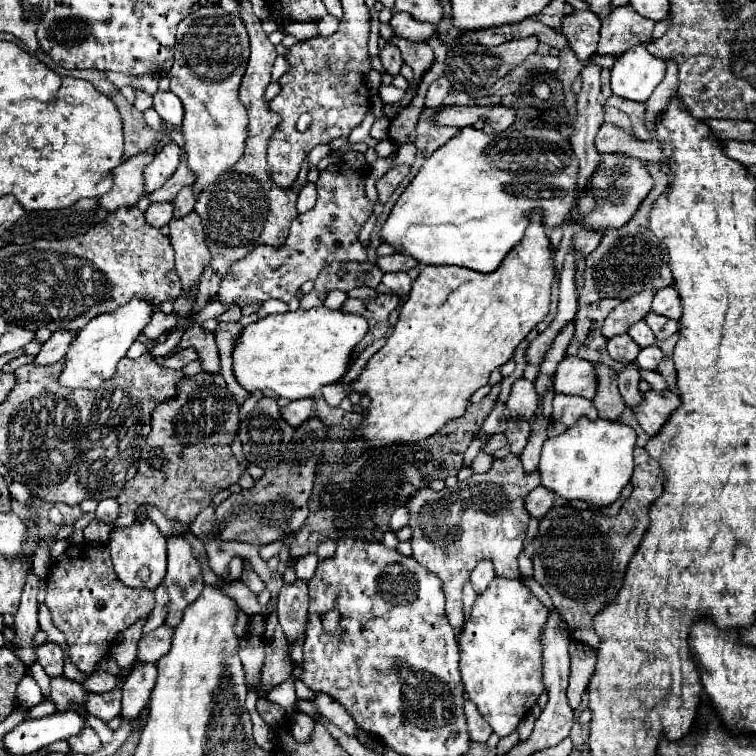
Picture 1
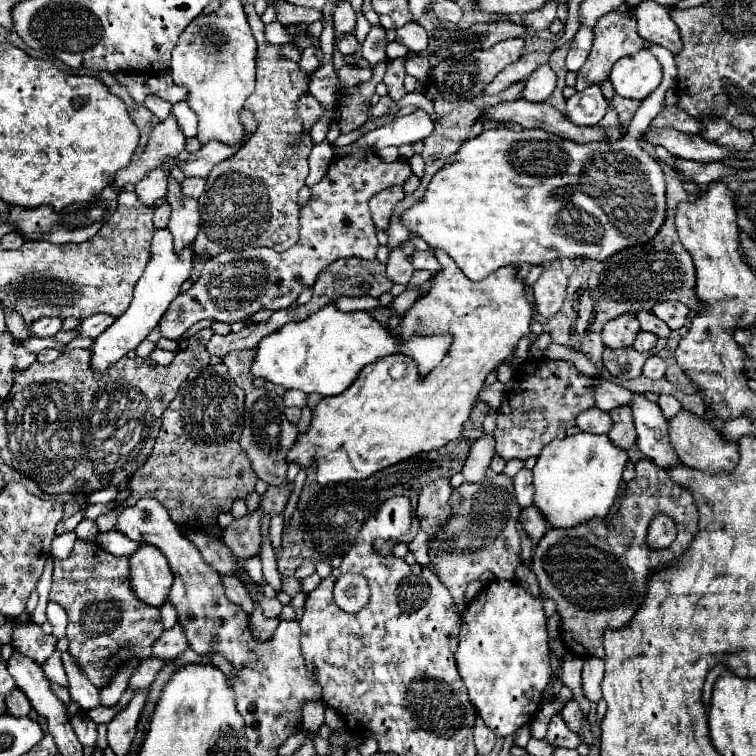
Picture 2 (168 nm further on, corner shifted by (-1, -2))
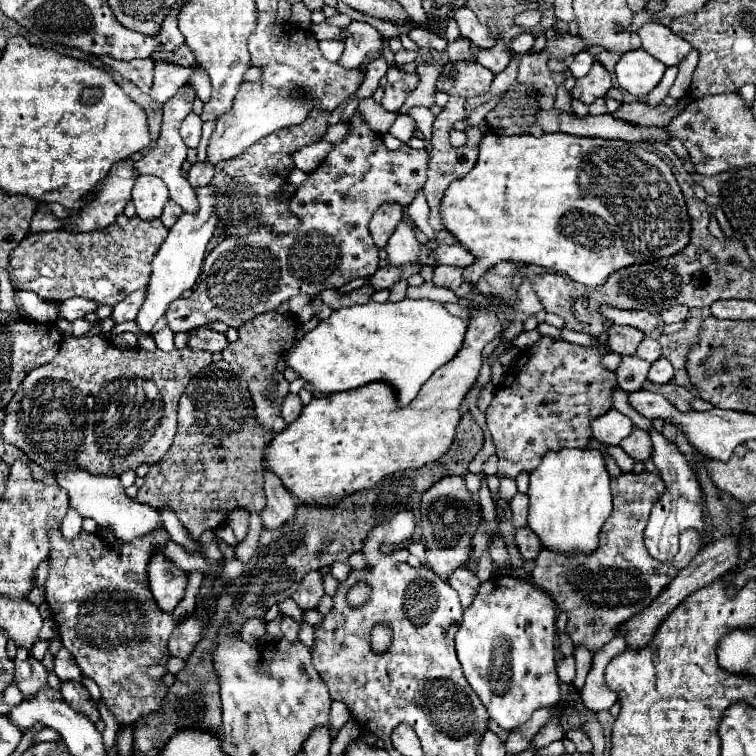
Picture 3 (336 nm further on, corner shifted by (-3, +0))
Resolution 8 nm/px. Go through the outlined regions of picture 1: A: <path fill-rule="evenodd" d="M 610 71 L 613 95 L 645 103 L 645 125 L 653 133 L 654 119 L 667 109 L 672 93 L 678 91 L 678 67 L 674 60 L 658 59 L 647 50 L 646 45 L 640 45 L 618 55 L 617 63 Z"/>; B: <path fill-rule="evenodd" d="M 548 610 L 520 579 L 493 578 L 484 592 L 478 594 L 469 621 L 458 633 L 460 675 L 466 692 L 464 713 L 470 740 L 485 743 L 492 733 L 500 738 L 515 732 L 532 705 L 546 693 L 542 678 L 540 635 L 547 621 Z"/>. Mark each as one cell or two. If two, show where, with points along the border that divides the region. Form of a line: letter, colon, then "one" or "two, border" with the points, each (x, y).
A: two, border (665, 61), (665, 73), (662, 80), (652, 91), (646, 103)
B: two, border (467, 698), (474, 703), (477, 711), (493, 732)

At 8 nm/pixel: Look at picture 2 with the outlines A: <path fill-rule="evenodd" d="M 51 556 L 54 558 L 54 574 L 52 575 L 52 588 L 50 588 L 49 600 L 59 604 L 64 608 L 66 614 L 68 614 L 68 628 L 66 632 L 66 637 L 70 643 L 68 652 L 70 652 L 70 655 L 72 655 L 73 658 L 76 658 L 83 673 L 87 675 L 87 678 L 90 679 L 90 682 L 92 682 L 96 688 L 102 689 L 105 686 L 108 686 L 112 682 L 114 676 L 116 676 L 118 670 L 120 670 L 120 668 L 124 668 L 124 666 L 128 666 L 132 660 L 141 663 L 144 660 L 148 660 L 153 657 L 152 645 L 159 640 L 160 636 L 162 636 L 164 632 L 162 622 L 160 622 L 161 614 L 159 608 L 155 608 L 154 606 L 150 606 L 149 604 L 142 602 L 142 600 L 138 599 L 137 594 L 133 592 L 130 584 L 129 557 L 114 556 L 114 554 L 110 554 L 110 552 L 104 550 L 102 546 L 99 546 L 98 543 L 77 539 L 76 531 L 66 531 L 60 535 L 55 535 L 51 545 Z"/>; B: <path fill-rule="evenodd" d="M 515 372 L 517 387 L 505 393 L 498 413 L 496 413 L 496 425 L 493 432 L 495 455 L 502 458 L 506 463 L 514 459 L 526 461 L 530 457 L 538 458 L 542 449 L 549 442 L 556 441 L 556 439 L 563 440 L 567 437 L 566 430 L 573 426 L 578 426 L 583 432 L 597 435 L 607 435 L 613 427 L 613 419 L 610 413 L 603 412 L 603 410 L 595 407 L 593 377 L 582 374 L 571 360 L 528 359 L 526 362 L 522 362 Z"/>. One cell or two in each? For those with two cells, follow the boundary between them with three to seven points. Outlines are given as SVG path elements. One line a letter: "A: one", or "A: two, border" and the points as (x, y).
A: two, border (76, 538), (71, 551), (66, 557), (56, 557), (54, 559)
B: two, border (595, 407), (583, 410), (575, 418), (577, 425)

